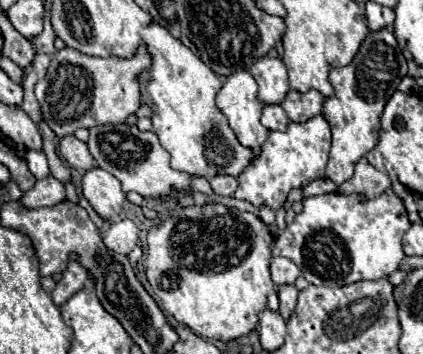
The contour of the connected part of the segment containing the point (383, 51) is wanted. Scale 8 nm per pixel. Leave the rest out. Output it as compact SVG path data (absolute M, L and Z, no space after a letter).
M388 29L370 31L350 65L330 69L334 97L324 101L324 117L332 127L332 149L326 175L336 185L350 179L354 175L356 161L362 159L376 145L382 109L392 97L392 93L398 89L402 77L406 77L406 73L406 59L398 47L394 33Z

